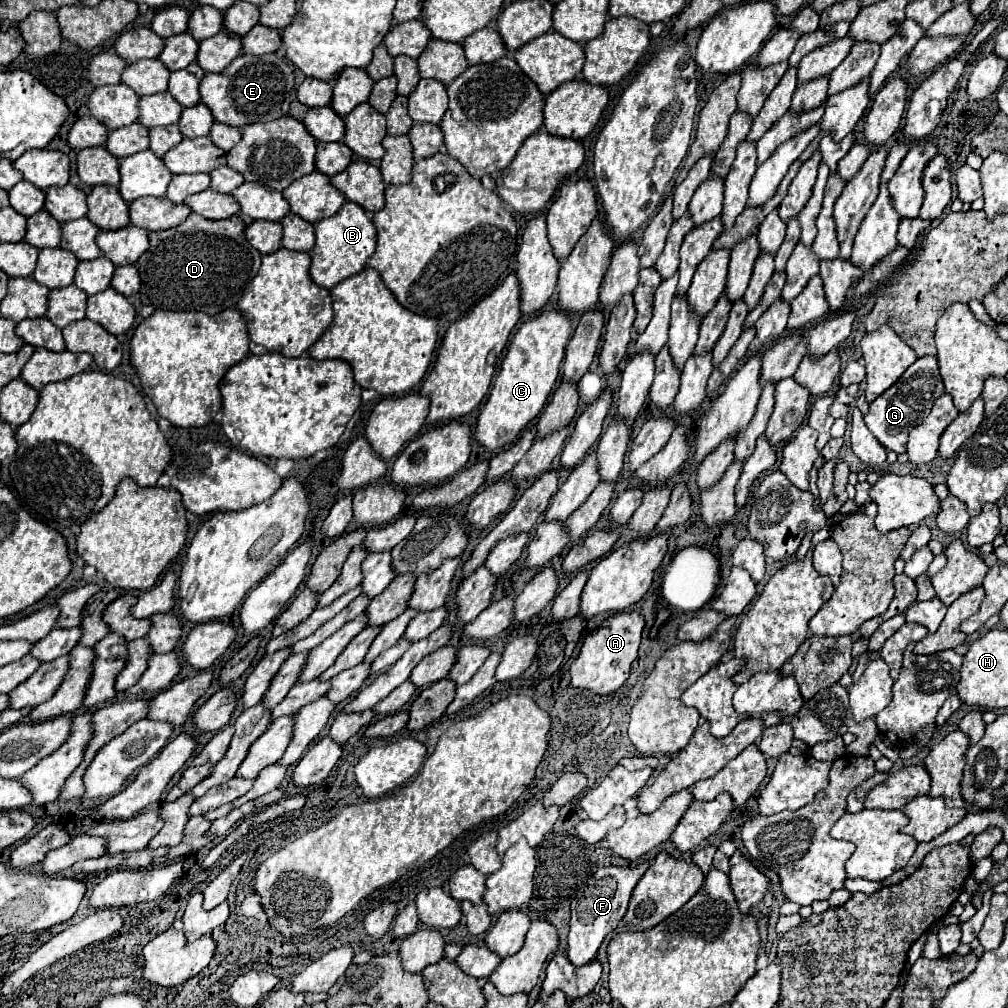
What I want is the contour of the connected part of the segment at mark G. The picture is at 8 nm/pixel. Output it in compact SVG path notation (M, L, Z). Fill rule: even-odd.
M925 355L919 357L903 375L901 379L887 389L883 395L879 395L871 405L869 405L869 413L863 417L865 425L869 427L869 431L875 435L875 439L887 449L887 451L895 451L895 453L905 453L905 445L907 445L907 435L909 431L921 423L935 399L945 393L943 389L943 381L939 375L939 365L937 359L933 355Z

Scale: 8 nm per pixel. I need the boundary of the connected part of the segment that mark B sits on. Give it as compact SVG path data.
M345 201L343 207L339 209L339 213L323 219L321 223L315 223L315 245L309 251L311 279L321 287L331 289L339 281L363 271L367 267L369 257L375 251L375 241L377 241L377 229L375 229L371 217L359 205Z

